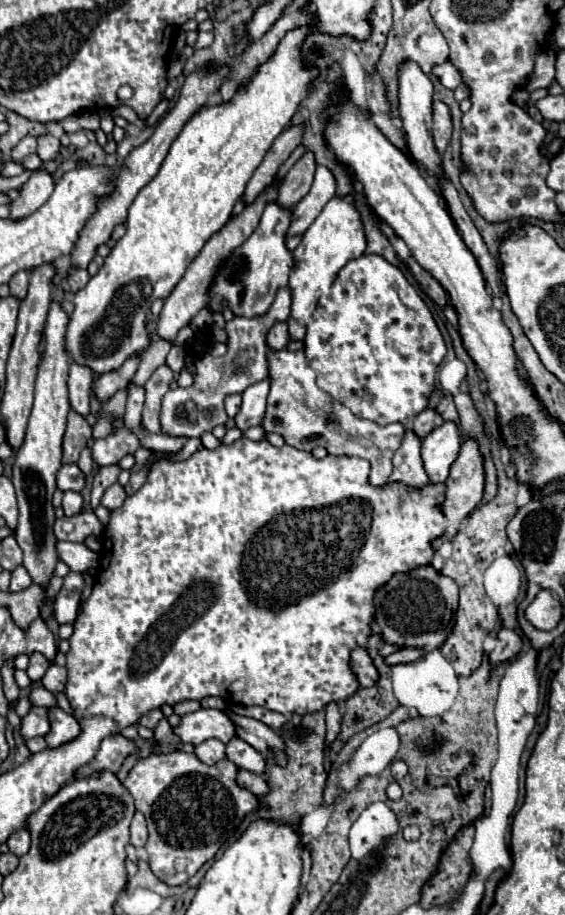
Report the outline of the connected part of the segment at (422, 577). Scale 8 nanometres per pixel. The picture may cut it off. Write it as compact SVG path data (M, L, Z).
M432 565L416 567L408 573L394 575L376 591L376 623L382 629L384 643L400 649L418 647L424 653L440 649L454 627L454 611L458 609L458 587L450 577L438 573Z

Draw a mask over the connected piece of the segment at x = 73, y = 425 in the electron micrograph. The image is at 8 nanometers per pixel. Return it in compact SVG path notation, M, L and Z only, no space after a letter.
M74 409L68 413L68 427L62 441L62 463L76 463L80 457L80 451L86 447L86 441L92 439L92 429L86 423L82 415L78 415Z

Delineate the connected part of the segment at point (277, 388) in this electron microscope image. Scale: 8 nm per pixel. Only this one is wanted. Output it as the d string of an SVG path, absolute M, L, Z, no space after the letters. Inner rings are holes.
M304 349L298 351L266 351L268 359L268 377L270 377L270 393L268 393L268 403L266 403L266 417L262 421L262 427L268 433L278 433L284 437L284 441L300 451L312 451L314 447L326 447L330 455L358 455L370 461L372 471L370 471L370 483L372 485L386 485L388 477L392 473L392 455L402 443L402 435L406 433L406 427L402 423L392 423L392 425L378 425L368 419L358 419L352 415L348 407L338 403L334 397L326 395L318 383L316 383L316 373L308 365L308 359L304 355Z

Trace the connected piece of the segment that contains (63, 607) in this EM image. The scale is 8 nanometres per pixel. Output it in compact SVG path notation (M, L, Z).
M70 571L64 577L64 585L54 600L54 618L60 625L75 623L80 611L82 591L84 591L82 573Z

